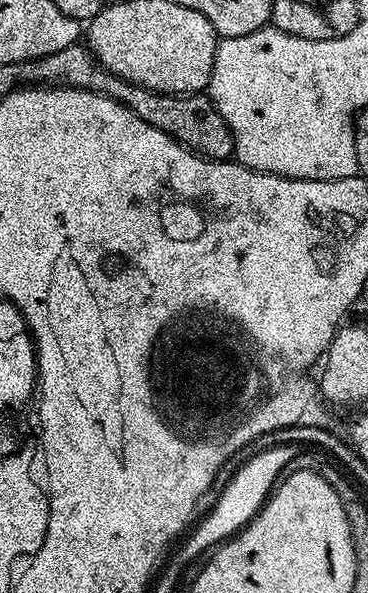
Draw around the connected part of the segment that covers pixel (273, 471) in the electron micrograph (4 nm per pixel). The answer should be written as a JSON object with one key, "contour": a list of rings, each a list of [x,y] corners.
{"contour":[[[282,444],[277,448],[270,448],[256,453],[234,475],[234,479],[227,484],[224,492],[216,498],[212,511],[191,530],[192,535],[181,545],[175,562],[181,566],[187,565],[202,549],[209,545],[218,545],[235,536],[244,528],[263,508],[264,502],[271,494],[275,483],[279,480],[282,468],[294,455],[294,447]]]}

